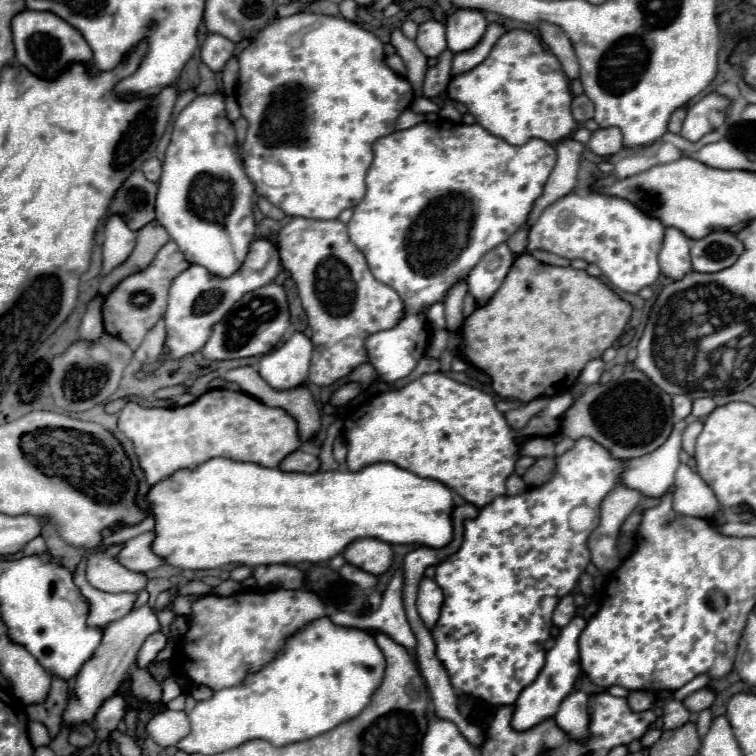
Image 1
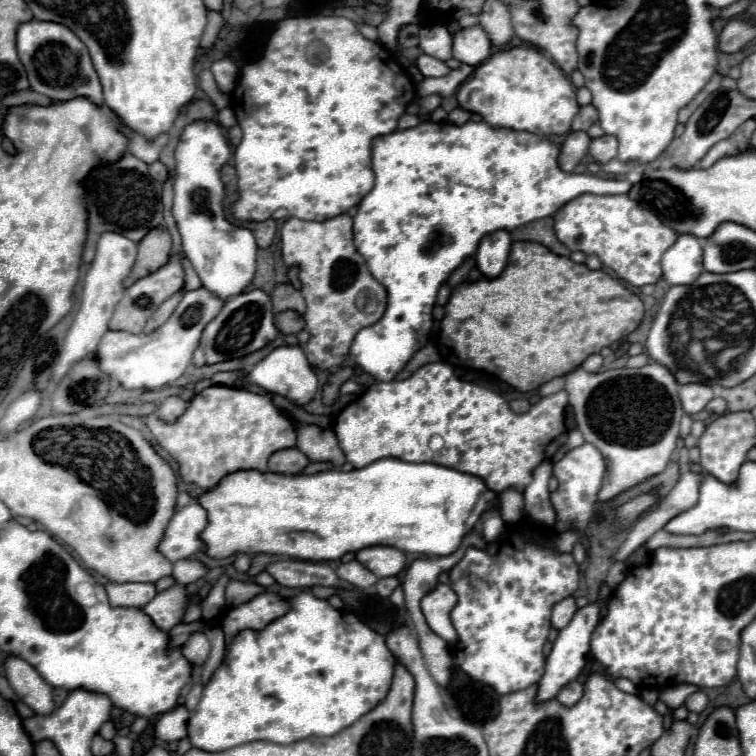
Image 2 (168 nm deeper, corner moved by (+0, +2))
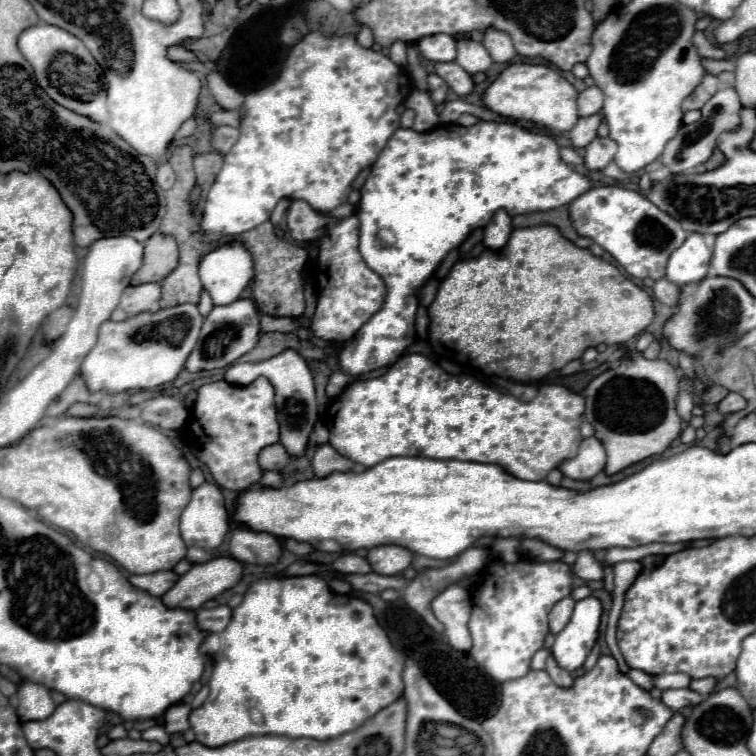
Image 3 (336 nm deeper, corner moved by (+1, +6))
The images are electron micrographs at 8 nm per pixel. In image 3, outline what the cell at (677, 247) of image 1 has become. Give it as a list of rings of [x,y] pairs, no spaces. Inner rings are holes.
[[[689,234],[687,240],[669,256],[667,262],[667,280],[683,286],[691,282],[699,282],[709,272],[711,250],[707,248],[701,234]]]

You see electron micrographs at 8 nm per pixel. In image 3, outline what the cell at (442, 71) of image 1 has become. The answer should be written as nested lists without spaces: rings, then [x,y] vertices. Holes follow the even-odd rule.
[[[413,90],[405,100],[405,106],[415,112],[413,128],[417,132],[427,132],[439,126],[439,116],[435,112],[435,104],[425,90]]]

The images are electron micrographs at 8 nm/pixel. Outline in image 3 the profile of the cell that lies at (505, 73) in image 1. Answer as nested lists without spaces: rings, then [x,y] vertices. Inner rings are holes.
[[[509,64],[483,92],[483,104],[509,118],[529,120],[545,126],[551,134],[565,134],[577,122],[577,90],[557,70],[543,64]]]

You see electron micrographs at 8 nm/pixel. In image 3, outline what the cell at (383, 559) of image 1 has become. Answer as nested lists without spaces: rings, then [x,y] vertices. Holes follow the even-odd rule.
[[[375,546],[367,550],[367,562],[373,572],[383,576],[397,576],[411,564],[411,552],[401,546]]]

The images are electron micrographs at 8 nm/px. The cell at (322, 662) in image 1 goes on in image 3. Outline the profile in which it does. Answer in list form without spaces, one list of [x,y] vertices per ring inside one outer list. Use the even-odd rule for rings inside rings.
[[[293,576],[293,578],[267,578],[267,580],[257,580],[253,586],[249,586],[247,594],[243,596],[243,602],[233,610],[233,618],[229,626],[219,634],[221,638],[221,652],[217,656],[217,664],[213,668],[213,674],[209,678],[209,696],[207,700],[195,708],[189,716],[191,728],[197,736],[197,742],[217,748],[247,736],[261,736],[261,734],[279,734],[287,738],[315,738],[315,740],[329,740],[335,736],[341,736],[345,732],[351,732],[359,728],[367,718],[371,718],[377,710],[389,706],[403,694],[403,662],[405,656],[393,648],[389,642],[385,630],[377,624],[373,610],[367,602],[353,598],[353,596],[341,596],[333,594],[327,586],[327,582],[319,576]]]

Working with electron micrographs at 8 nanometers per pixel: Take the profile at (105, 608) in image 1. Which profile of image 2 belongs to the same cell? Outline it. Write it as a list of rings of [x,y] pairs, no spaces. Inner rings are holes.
[[[126,582],[106,584],[106,592],[112,606],[146,606],[156,596],[156,586],[150,582]]]

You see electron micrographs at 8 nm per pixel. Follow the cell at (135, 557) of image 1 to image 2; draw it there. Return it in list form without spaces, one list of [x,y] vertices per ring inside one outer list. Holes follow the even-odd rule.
[[[192,500],[188,506],[178,510],[170,520],[164,540],[160,544],[160,552],[170,562],[176,562],[200,552],[204,548],[200,534],[206,528],[206,524],[208,524],[206,510],[198,504],[198,500]]]

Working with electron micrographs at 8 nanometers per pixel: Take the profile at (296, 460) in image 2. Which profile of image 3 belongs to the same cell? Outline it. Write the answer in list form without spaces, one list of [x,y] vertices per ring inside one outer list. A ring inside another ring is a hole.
[[[271,444],[261,450],[259,454],[259,466],[263,470],[283,470],[289,464],[289,454],[285,454],[285,446]]]

